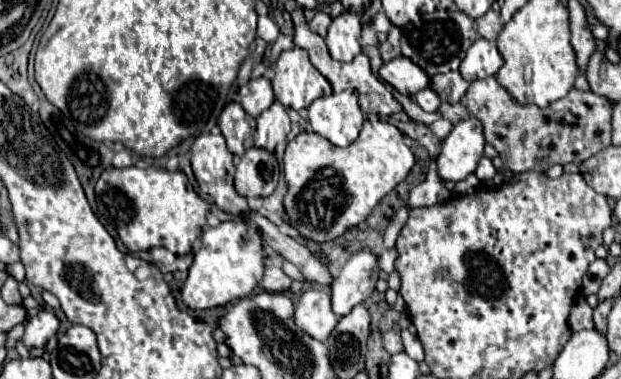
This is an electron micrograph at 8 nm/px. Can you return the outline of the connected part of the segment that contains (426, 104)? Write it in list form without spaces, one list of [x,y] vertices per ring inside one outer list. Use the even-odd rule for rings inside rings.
[[[424,88],[424,90],[416,92],[414,100],[416,100],[418,106],[420,106],[422,110],[426,110],[426,112],[436,112],[438,106],[440,106],[440,98],[438,98],[438,94],[436,94],[432,88]]]

